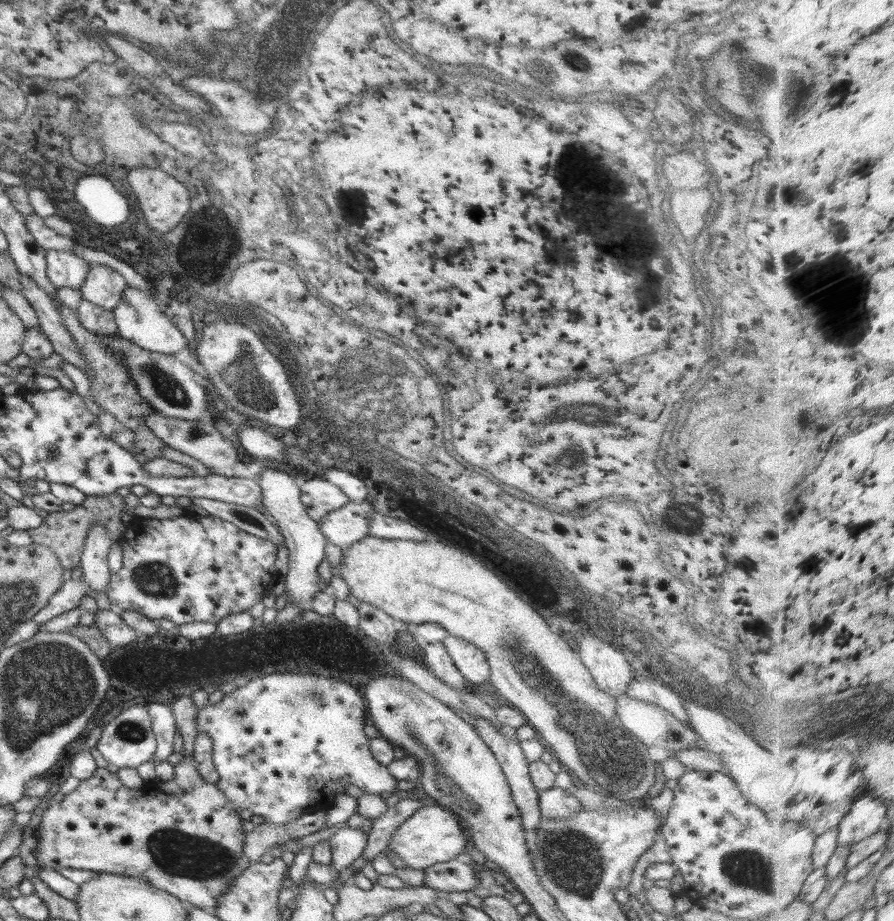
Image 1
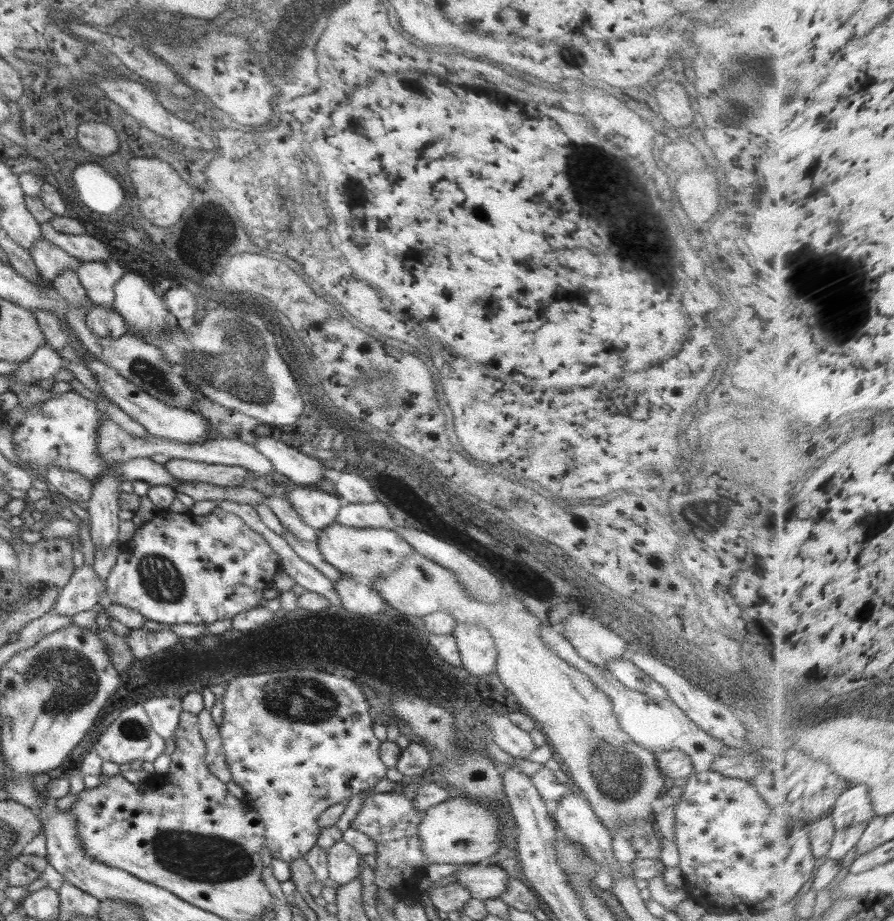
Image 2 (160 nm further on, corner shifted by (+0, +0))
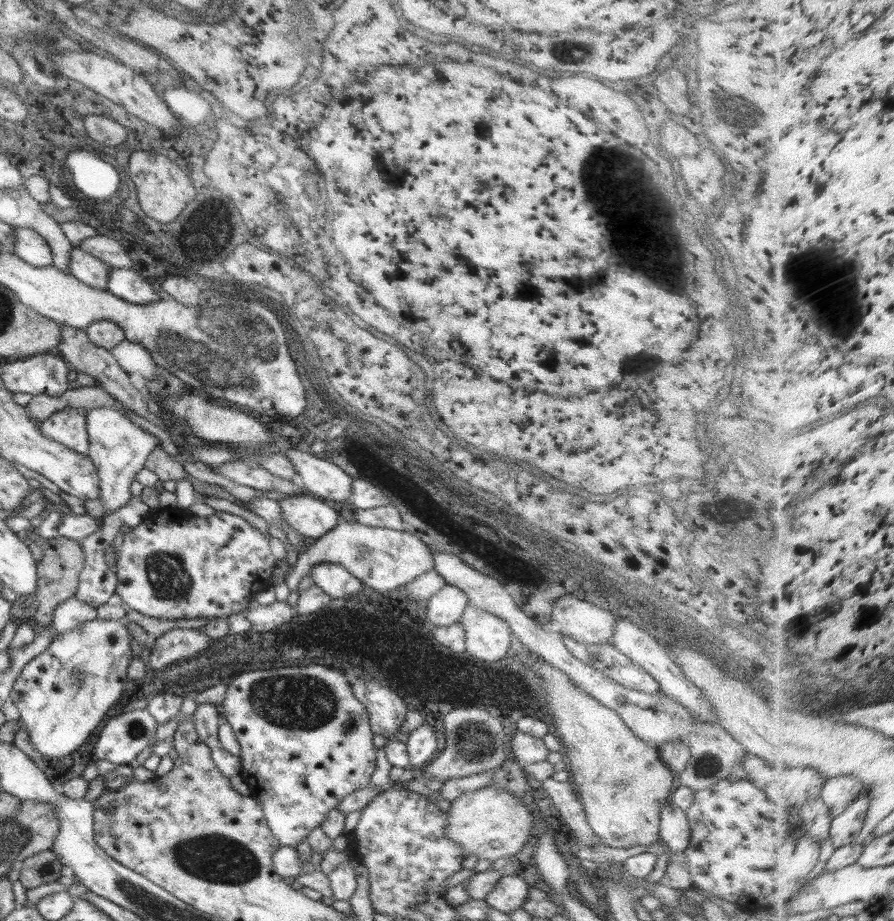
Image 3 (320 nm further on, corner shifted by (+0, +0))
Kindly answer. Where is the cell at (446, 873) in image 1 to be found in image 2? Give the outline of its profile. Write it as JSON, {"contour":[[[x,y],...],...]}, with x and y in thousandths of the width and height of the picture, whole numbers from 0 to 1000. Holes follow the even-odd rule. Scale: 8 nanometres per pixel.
{"contour":[[[519,938],[511,946],[510,959],[517,959],[526,969],[527,975],[543,978],[545,975],[560,975],[568,966],[568,948],[557,938]]]}

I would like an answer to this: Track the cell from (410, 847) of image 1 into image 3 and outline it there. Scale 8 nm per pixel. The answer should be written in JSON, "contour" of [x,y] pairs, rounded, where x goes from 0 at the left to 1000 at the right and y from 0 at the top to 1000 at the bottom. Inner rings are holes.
{"contour":[[[551,852],[517,861],[506,871],[506,877],[499,882],[501,886],[501,910],[515,917],[522,929],[532,928],[540,934],[568,933],[584,923],[588,916],[597,895],[597,885],[576,863],[564,855]]]}

